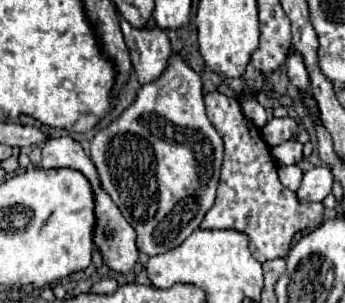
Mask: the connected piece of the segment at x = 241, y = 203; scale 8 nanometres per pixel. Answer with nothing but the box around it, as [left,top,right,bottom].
[201,92,323,262]

